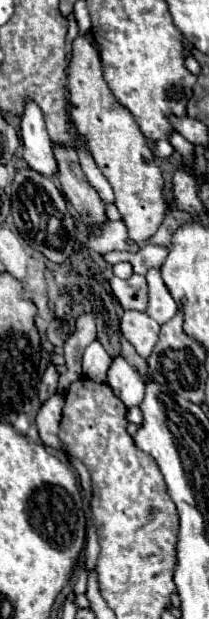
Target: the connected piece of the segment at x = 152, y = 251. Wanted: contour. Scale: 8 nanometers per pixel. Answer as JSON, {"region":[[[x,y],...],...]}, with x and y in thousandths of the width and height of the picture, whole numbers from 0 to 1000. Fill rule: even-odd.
{"region":[[[694,394],[656,407],[617,407],[617,404],[512,407],[512,410],[493,410],[493,420],[522,423],[522,426],[617,423],[636,430],[646,443],[694,443],[713,433],[770,433],[770,426],[789,423],[799,410],[809,410],[809,401],[789,401],[789,397]]]}

